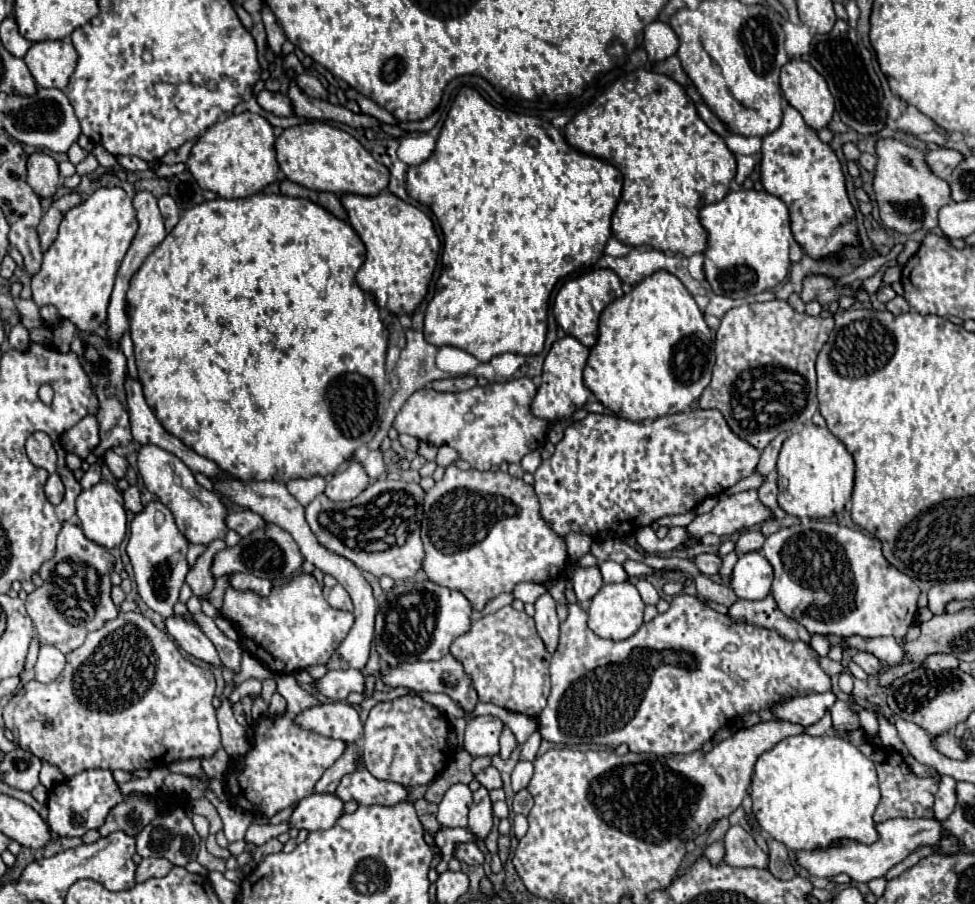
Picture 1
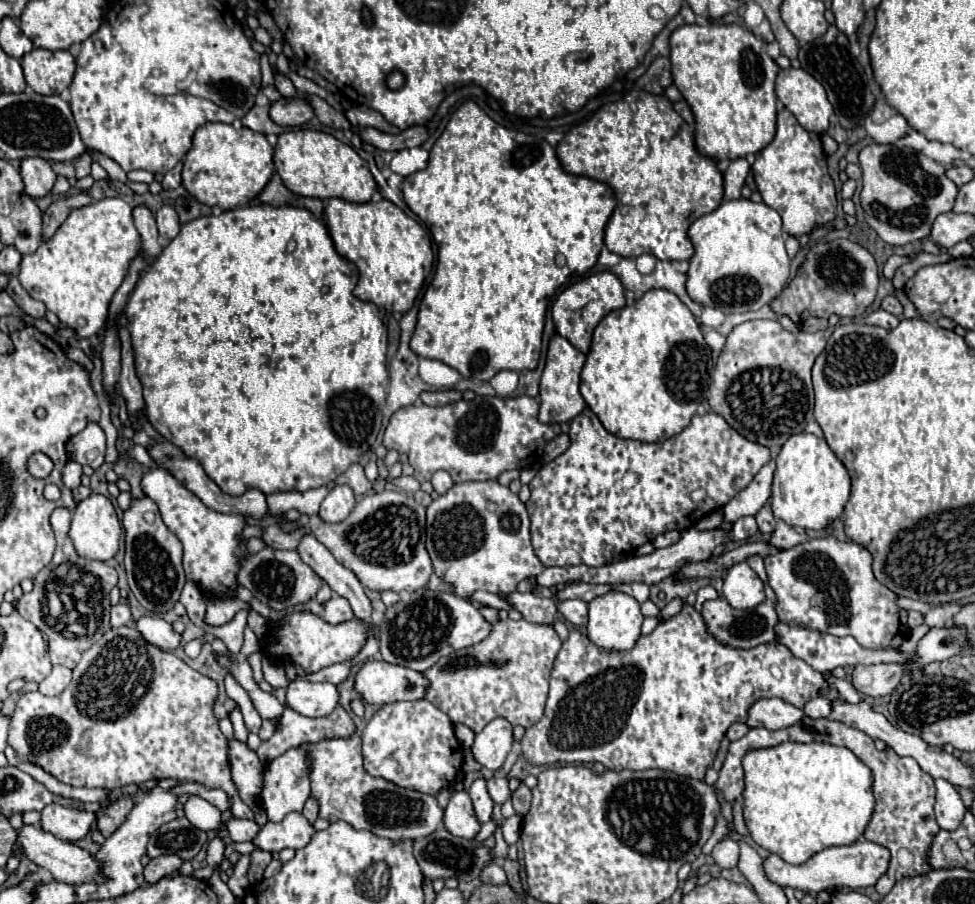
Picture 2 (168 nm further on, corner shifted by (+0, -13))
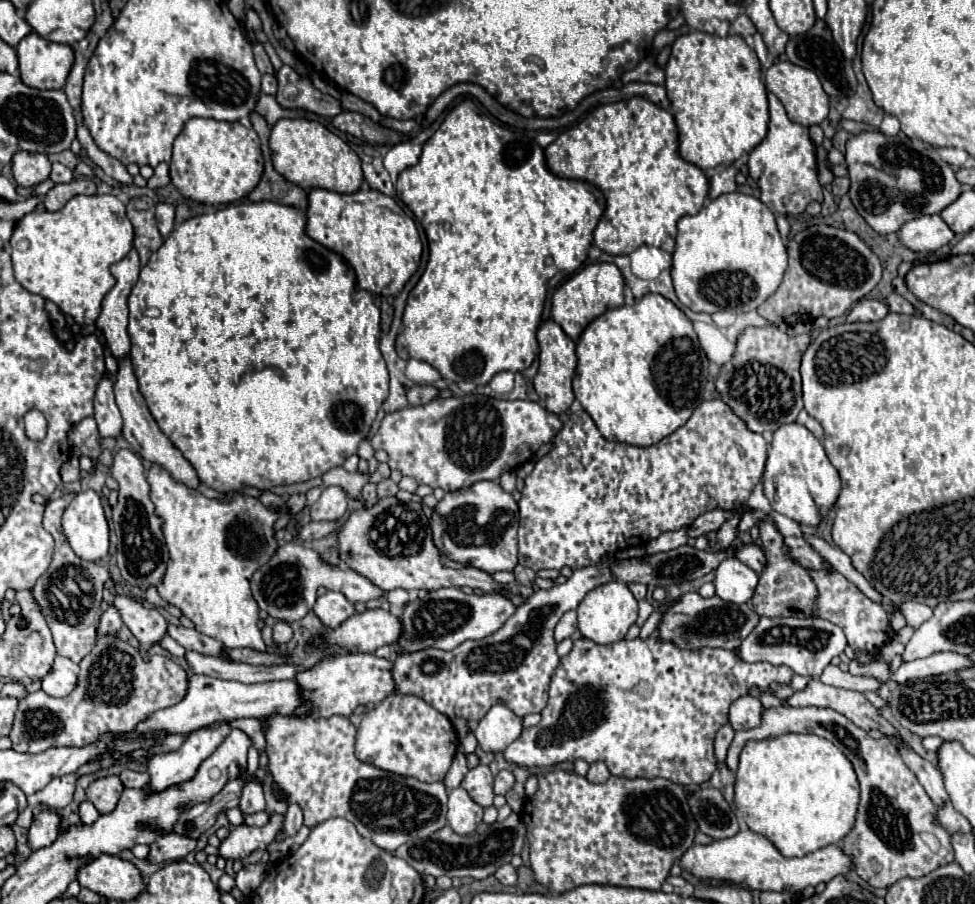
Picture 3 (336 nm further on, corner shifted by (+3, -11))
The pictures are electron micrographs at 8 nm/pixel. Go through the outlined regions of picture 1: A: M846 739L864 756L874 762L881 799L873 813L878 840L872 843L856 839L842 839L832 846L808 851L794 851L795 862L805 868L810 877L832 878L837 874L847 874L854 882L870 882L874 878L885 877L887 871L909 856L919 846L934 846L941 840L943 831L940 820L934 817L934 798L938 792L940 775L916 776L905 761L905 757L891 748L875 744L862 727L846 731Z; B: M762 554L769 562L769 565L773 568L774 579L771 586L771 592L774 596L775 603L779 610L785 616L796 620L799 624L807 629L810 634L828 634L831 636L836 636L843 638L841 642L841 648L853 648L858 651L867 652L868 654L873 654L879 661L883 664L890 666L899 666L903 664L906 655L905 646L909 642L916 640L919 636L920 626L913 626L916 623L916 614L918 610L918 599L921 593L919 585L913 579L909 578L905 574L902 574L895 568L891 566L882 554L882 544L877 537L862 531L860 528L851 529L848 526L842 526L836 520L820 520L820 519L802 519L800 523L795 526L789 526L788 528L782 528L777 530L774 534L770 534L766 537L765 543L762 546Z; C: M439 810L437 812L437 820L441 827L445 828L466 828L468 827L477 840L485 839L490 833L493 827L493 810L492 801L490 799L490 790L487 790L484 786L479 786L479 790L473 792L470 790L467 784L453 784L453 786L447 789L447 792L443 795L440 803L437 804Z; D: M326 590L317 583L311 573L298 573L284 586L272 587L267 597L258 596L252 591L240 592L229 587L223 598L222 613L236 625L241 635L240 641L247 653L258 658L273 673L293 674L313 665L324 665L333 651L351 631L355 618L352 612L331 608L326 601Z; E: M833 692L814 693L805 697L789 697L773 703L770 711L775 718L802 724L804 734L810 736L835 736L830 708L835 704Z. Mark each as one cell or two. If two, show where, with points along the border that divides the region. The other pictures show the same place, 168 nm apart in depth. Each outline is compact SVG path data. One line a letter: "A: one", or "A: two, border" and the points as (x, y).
A: two, border (933, 817), (893, 817), (876, 823)
B: two, border (912, 624), (902, 638), (892, 635), (865, 637), (856, 633), (846, 634), (842, 637)
C: two, border (472, 793), (467, 813), (468, 826)
D: one
E: two, border (829, 709), (825, 711), (818, 721), (805, 727)

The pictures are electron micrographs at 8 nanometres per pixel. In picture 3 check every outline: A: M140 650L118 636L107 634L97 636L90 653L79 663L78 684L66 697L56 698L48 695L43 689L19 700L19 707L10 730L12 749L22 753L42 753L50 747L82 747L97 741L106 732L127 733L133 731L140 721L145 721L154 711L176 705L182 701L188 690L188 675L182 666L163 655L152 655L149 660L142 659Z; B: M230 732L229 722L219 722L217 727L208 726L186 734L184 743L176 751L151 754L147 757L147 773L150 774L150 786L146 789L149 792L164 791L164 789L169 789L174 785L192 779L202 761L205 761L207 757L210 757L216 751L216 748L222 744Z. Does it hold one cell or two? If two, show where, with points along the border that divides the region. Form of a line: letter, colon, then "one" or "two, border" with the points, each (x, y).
A: one
B: one

